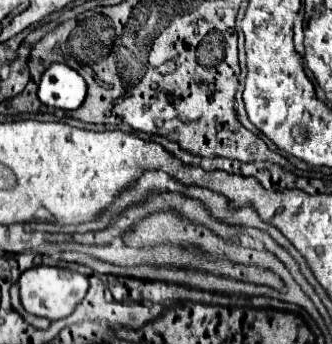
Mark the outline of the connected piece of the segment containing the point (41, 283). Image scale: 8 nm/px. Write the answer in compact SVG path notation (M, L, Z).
M35 265L35 267L27 269L25 273L21 273L21 277L19 277L19 291L21 291L23 307L33 315L41 315L51 321L71 315L73 309L77 307L77 303L81 303L81 299L85 297L87 287L89 287L89 283L87 283L85 275L71 271L71 269L63 269L63 267Z

